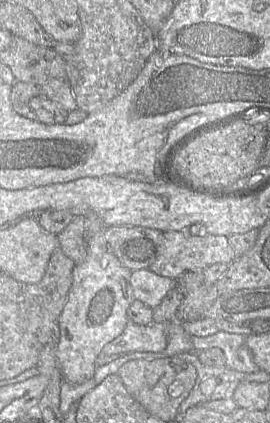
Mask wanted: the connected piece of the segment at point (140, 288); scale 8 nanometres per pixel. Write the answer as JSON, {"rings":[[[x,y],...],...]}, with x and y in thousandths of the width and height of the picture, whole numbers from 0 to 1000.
{"rings":[[[511,636],[489,641],[481,671],[496,704],[530,714],[556,728],[581,726],[611,697],[656,678],[656,664],[593,652],[556,636]]]}

